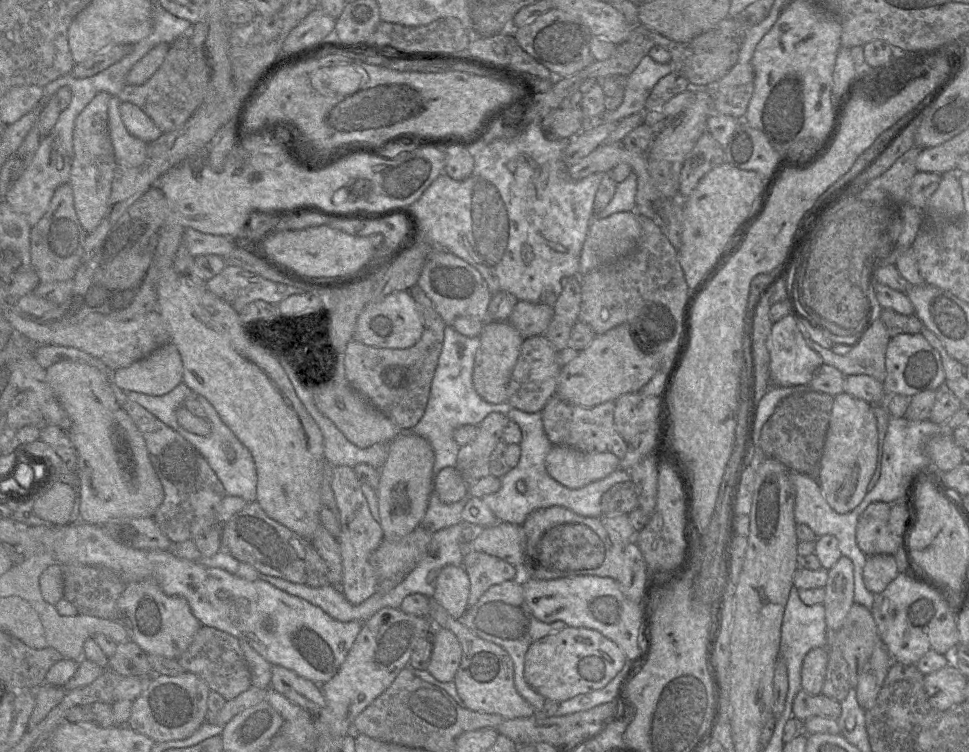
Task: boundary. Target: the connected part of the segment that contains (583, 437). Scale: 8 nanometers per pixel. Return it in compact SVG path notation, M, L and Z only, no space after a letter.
M555 395L546 403L541 414L545 433L553 445L567 446L586 453L612 453L622 459L629 443L615 427L614 411L615 401L607 401L594 407L581 407Z

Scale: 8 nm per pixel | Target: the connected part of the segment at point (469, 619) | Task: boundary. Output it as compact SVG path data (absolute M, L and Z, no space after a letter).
M521 577L491 586L473 606L466 609L459 621L474 634L500 646L510 655L514 664L516 690L535 711L540 711L546 699L526 682L524 678L524 658L532 643L551 633L557 633L567 626L561 621L544 623L537 620L524 600L522 583L523 578Z

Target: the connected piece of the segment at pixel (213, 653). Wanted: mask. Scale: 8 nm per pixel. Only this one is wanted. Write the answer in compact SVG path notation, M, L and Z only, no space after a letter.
M202 625L191 644L177 659L180 666L203 679L210 690L228 701L251 687L251 672L237 638L213 627Z

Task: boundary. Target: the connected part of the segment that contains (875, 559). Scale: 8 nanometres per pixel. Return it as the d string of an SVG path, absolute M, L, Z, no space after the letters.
M893 555L868 556L863 568L865 587L872 594L882 593L898 574Z

